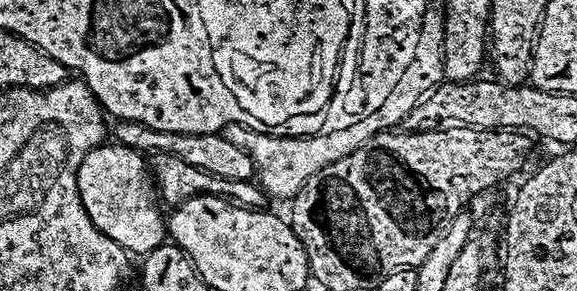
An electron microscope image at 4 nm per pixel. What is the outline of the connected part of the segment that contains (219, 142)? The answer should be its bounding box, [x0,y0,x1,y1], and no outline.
[114,121,257,181]

